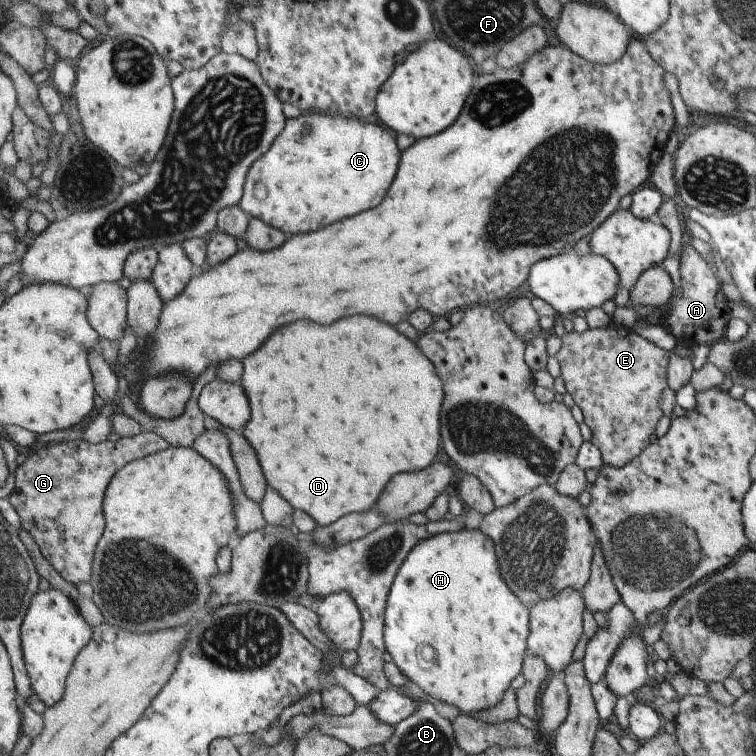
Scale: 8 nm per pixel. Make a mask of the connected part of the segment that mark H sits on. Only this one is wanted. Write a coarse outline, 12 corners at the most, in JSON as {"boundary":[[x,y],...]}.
{"boundary":[[481,529],[397,573],[387,652],[475,717],[524,670],[532,612]]}

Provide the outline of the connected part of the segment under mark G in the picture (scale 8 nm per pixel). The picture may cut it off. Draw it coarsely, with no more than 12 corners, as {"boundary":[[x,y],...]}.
{"boundary":[[155,432],[36,447],[10,504],[71,584],[91,583],[104,502]]}

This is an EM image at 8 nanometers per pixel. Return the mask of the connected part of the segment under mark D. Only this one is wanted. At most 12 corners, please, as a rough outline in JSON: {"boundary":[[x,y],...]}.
{"boundary":[[395,326],[281,328],[243,433],[321,527],[433,464],[445,390]]}

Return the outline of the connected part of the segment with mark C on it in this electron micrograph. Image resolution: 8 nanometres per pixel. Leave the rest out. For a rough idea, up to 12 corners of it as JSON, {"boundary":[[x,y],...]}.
{"boundary":[[302,113],[240,205],[289,234],[379,206],[393,132]]}

